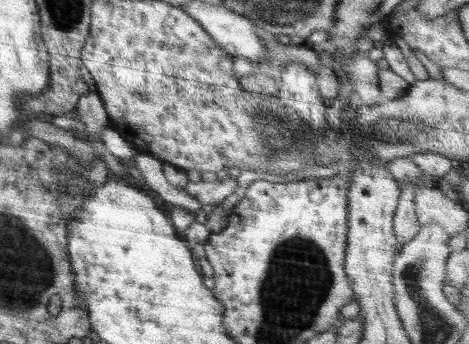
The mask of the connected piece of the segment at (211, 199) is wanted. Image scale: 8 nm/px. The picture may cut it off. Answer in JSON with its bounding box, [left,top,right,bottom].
[183,169,241,205]

